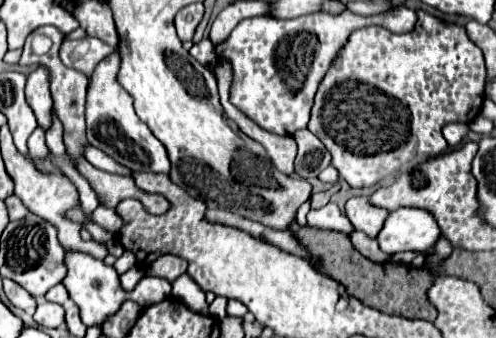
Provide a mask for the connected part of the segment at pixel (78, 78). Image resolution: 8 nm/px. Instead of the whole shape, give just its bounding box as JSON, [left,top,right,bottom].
[19,25,89,159]

